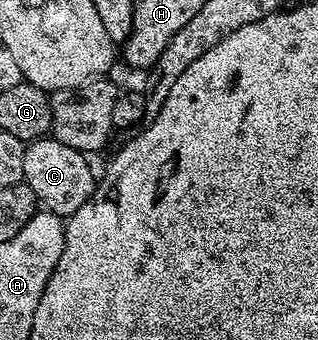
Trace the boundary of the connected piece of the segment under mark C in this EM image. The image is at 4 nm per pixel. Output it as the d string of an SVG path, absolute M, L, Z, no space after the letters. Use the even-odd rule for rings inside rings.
M54 137L32 139L26 144L24 175L22 182L27 183L38 202L46 210L60 217L69 217L89 201L95 191L97 175L91 172L87 164L88 156L69 145L61 145Z

